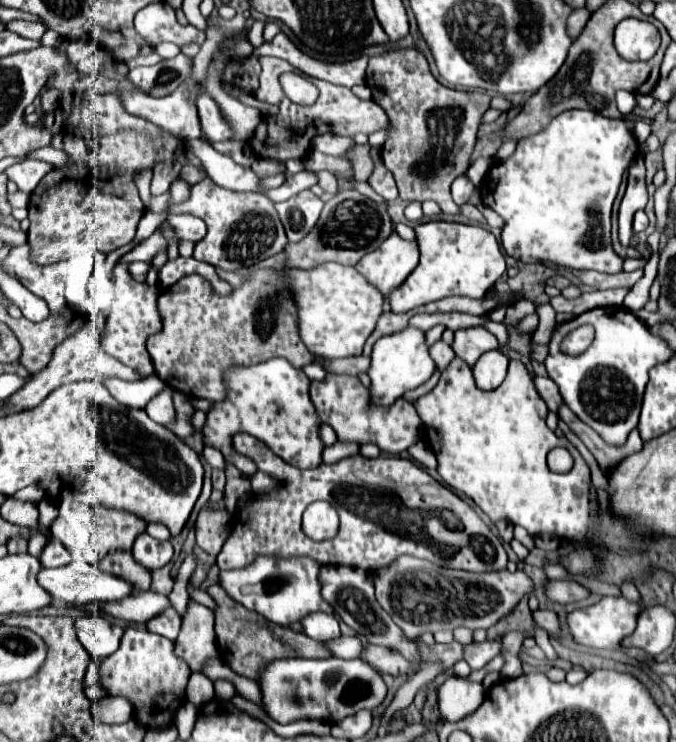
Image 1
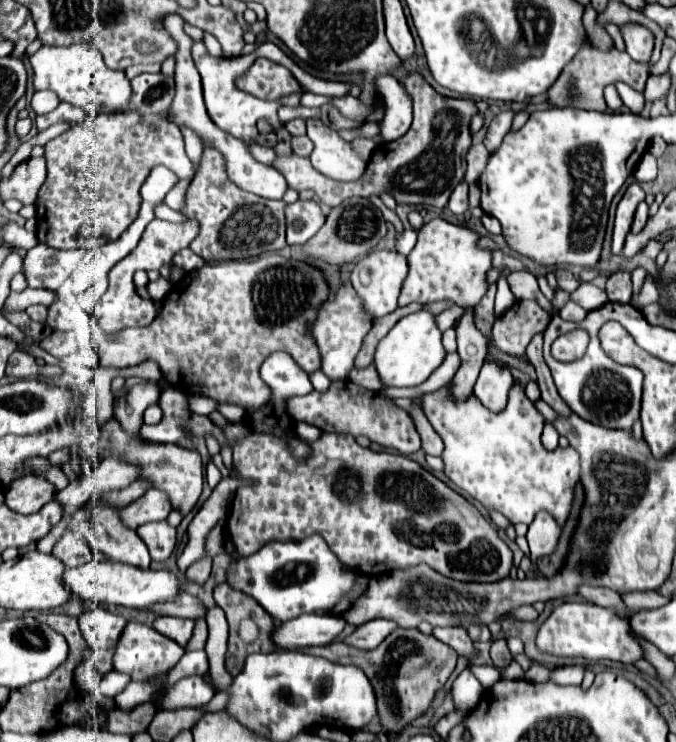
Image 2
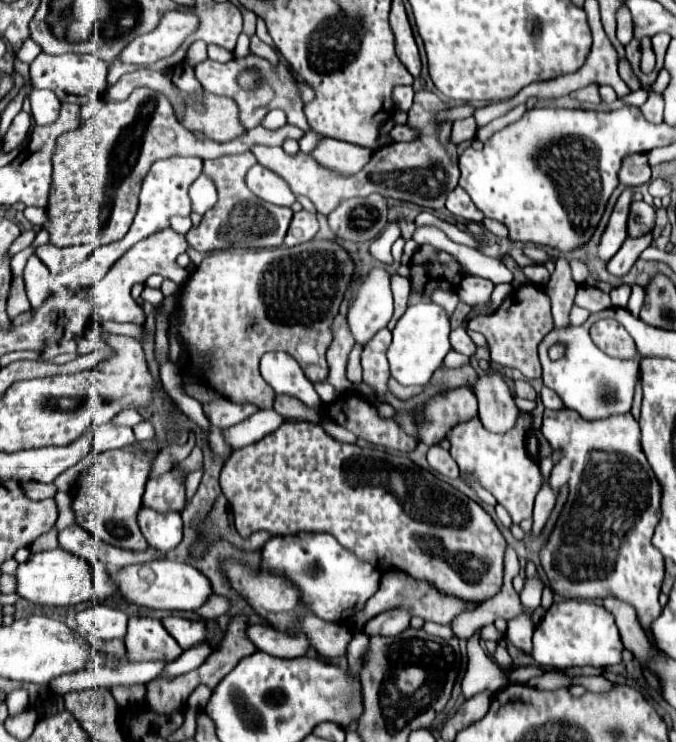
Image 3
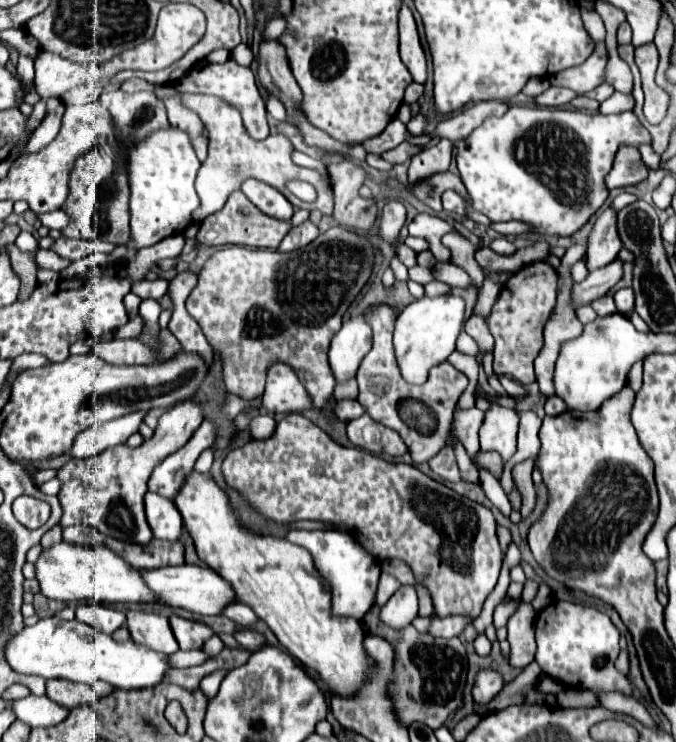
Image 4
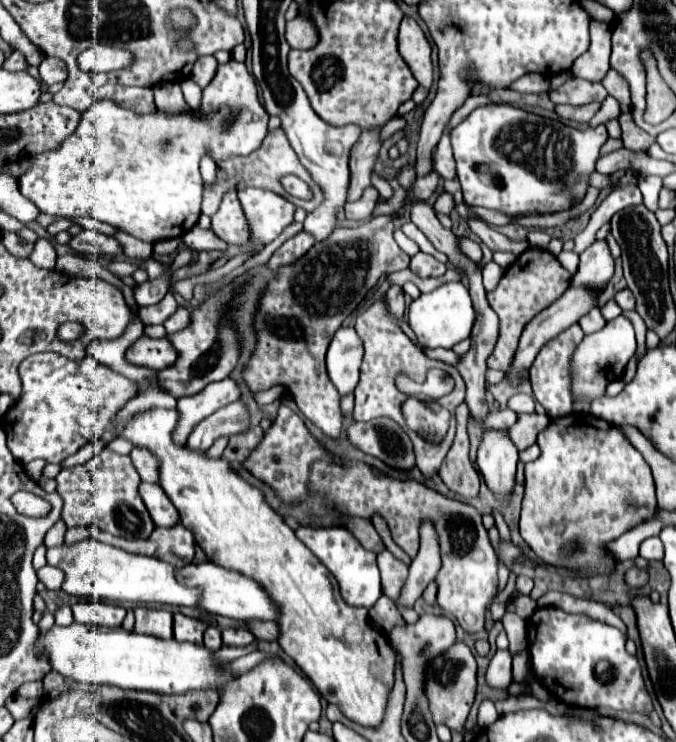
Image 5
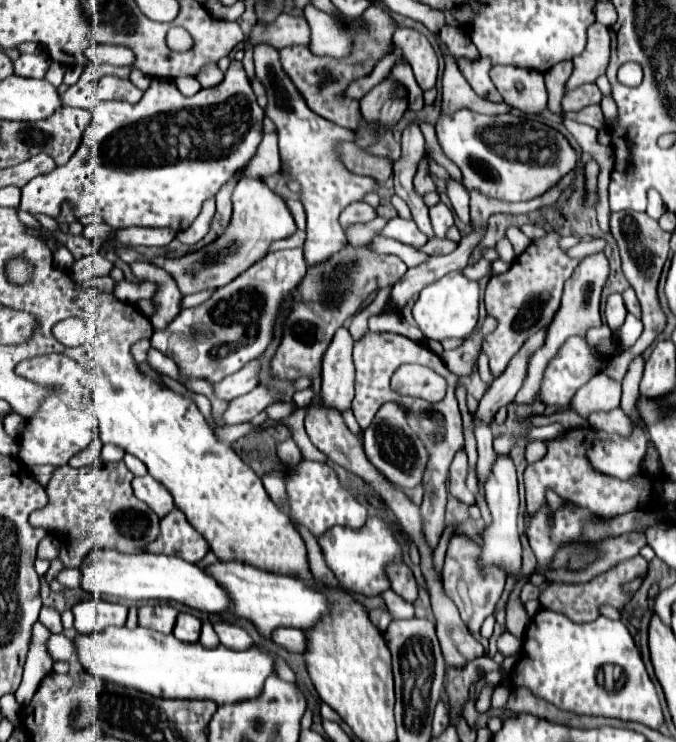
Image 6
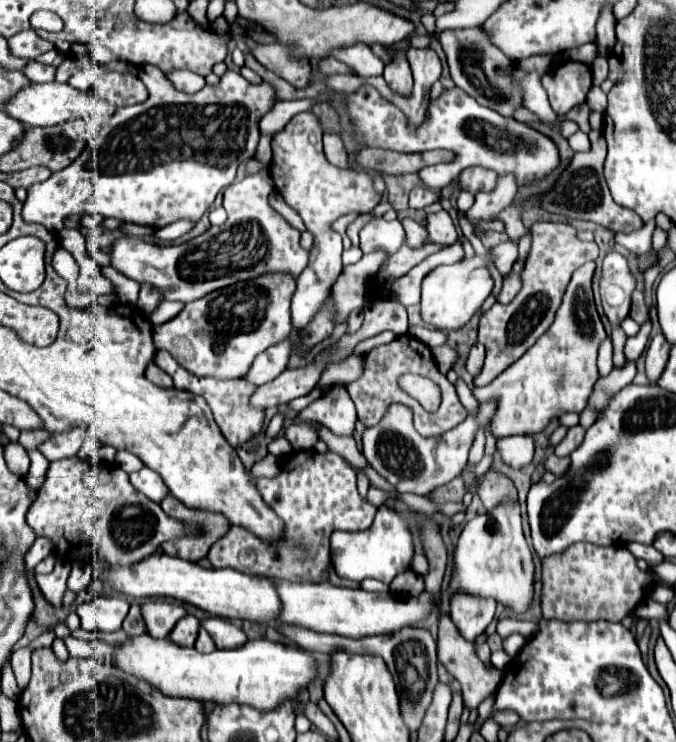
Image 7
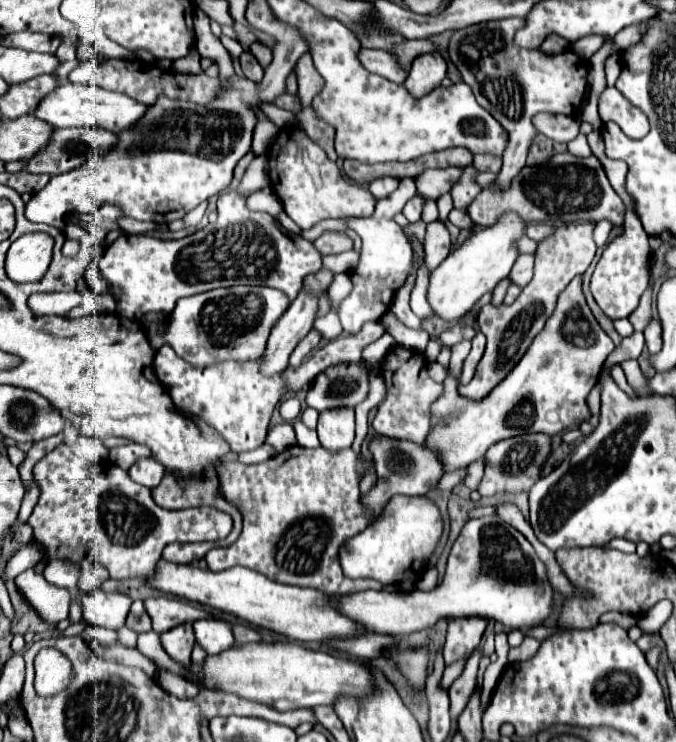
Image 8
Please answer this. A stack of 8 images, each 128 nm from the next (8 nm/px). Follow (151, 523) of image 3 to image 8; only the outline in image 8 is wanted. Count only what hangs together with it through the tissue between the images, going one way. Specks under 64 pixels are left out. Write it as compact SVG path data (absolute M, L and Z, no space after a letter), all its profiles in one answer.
M140 458L130 468L130 478L138 484L154 488L164 476L164 466L154 458Z

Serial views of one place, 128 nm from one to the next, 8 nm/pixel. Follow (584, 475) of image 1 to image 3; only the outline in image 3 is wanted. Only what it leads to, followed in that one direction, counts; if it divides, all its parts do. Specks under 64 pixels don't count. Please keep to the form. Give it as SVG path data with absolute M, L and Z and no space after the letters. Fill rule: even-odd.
M520 412L520 418L516 422L516 428L508 434L492 434L492 432L486 432L480 424L478 418L470 420L470 422L462 422L458 426L454 426L450 432L448 432L448 440L452 444L450 448L450 454L452 458L458 462L460 466L460 474L464 478L464 474L468 472L474 480L478 480L512 516L512 522L522 522L524 518L530 518L532 516L532 504L534 504L534 496L536 492L540 490L542 486L542 476L540 476L540 470L538 470L538 464L528 456L526 452L526 434L530 430L530 416ZM562 460L560 464L556 464L552 468L552 474L550 474L550 486L552 486L552 490L558 492L558 488L568 482L568 476L570 476L570 460Z

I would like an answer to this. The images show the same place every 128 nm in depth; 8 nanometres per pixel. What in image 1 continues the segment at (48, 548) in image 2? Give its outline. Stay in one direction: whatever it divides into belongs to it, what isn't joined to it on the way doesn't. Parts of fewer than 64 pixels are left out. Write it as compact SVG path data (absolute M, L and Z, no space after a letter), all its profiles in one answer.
M36 534L36 536L32 536L32 538L28 540L28 552L30 552L32 556L40 556L40 552L42 552L44 546L48 544L48 540L50 540L50 538L46 538L44 534Z

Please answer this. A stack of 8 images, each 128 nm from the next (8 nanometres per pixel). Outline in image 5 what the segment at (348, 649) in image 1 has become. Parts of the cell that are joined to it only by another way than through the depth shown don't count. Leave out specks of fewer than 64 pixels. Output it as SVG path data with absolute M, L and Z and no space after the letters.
M424 520L420 526L420 552L410 564L410 576L396 604L412 608L416 598L422 596L428 582L436 578L438 570L440 570L440 546L436 528L430 520Z

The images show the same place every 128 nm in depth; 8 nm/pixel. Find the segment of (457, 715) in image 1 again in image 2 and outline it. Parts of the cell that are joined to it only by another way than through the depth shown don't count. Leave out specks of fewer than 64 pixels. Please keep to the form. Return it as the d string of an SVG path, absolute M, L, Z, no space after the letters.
M466 668L456 680L454 680L454 686L452 686L452 696L454 696L454 704L456 708L460 710L470 710L478 704L480 696L482 696L484 688L482 684L478 682L478 678L472 674L470 668Z

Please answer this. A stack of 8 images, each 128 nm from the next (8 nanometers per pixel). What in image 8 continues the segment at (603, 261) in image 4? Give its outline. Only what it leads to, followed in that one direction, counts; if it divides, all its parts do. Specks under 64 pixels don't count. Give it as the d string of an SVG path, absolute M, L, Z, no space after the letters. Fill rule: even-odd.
M576 276L566 290L560 292L552 316L532 340L528 352L486 398L476 402L462 398L456 392L456 380L452 372L448 372L444 380L444 392L432 404L432 420L442 420L444 416L452 416L452 420L432 428L424 440L424 446L440 456L444 472L454 472L458 468L470 466L500 440L528 432L546 432L554 436L568 428L580 426L582 422L590 420L586 398L596 386L602 364L612 350L614 342L594 320L580 288L580 276ZM562 328L568 330L568 342L562 334Z

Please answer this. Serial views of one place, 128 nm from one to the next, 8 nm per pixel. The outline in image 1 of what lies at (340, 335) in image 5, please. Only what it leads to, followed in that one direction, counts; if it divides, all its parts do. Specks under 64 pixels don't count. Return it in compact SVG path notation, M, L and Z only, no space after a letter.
M392 234L388 240L380 244L378 250L364 256L356 270L380 290L384 304L384 312L390 311L390 294L396 290L416 268L418 264L418 246L416 242L406 242L398 234Z

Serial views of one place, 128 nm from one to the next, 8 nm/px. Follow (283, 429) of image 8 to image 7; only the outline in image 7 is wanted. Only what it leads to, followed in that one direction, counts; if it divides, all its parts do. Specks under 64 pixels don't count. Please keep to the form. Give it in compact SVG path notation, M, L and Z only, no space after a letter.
M292 424L292 426L288 426L284 430L284 438L292 444L294 450L310 450L318 440L316 432L308 424Z

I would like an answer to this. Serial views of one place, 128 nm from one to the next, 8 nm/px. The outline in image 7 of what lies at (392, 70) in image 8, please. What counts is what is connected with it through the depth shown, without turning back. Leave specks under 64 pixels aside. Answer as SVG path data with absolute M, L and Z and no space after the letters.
M354 44L350 48L334 50L332 56L342 60L344 64L348 64L350 68L354 68L362 78L382 76L382 72L384 72L384 62L366 44Z

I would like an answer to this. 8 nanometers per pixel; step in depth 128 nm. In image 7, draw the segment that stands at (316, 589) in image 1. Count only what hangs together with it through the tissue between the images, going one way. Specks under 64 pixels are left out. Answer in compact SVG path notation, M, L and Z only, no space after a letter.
M380 506L372 526L364 532L334 532L330 538L332 564L340 578L362 582L364 578L376 578L390 584L394 576L408 572L412 568L414 544L408 522L390 506Z

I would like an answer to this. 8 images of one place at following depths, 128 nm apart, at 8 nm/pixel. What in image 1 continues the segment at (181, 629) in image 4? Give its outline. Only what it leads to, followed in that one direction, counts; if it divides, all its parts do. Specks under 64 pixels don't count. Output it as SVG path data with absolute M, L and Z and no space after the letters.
M168 608L160 616L148 620L146 628L150 632L154 632L154 634L160 634L160 636L166 636L170 640L176 640L178 634L180 634L180 628L182 628L182 616L174 608Z

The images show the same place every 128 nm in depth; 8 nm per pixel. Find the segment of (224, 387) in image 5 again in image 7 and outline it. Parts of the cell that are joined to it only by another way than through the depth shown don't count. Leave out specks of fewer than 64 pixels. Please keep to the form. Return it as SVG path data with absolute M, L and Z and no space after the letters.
M284 338L284 342L270 346L266 352L256 356L246 378L256 386L268 384L268 380L274 380L280 372L284 372L284 368L288 366L292 348L294 348L292 338Z

